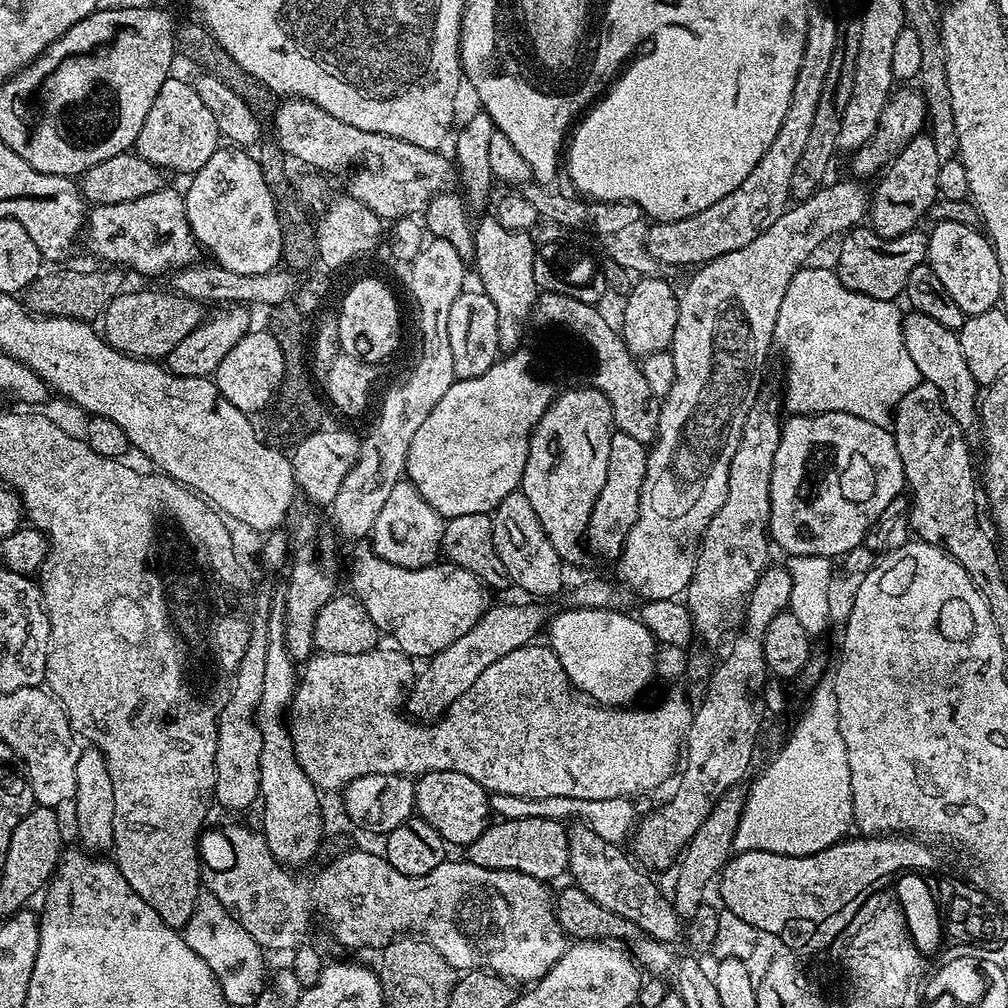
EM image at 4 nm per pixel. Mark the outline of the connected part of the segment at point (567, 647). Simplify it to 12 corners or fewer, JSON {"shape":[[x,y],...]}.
{"shape":[[571,607],[546,643],[572,688],[635,705],[658,641],[635,615]]}

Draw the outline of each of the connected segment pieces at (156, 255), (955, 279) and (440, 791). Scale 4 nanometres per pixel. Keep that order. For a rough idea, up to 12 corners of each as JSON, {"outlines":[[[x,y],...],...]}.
{"outlines":[[[171,186],[87,213],[88,248],[144,276],[202,249]],[[935,221],[926,262],[965,317],[1001,303],[979,227]],[[425,772],[416,812],[449,846],[490,823],[490,796],[462,773]]]}

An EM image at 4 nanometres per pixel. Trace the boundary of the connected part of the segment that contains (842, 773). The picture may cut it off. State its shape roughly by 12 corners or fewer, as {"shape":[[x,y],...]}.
{"shape":[[831,679],[748,788],[731,851],[813,856],[853,827]]}

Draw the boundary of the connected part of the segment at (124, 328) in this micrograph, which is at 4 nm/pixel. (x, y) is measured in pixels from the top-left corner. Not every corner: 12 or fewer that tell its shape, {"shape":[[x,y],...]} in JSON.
{"shape":[[124,290],[102,335],[127,356],[166,358],[205,319],[177,292]]}

